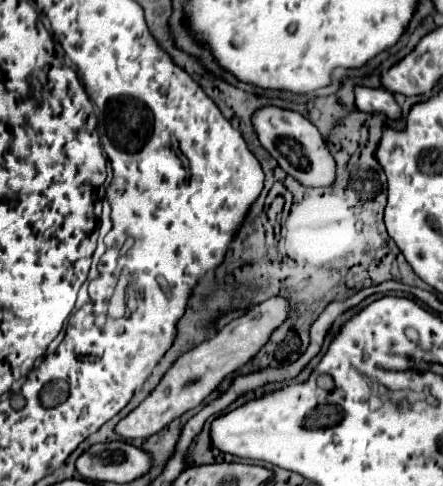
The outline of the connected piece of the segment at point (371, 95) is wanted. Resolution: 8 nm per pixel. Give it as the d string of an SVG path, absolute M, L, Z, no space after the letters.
M355 86L355 106L363 112L383 112L389 118L399 118L401 110L391 92L383 88Z

